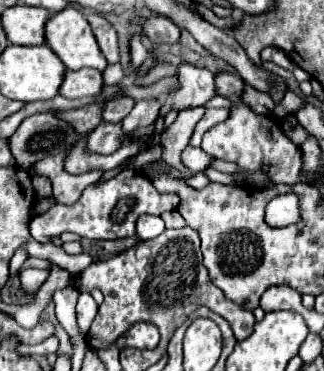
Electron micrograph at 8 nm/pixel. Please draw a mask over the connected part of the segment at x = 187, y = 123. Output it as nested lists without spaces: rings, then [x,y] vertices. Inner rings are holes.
[[[194,108],[194,110],[180,110],[178,112],[178,118],[176,122],[162,132],[162,160],[176,168],[182,176],[186,178],[192,178],[194,172],[192,170],[186,170],[186,166],[182,166],[182,160],[180,160],[180,154],[182,150],[188,146],[188,140],[190,140],[190,134],[196,126],[196,122],[202,118],[204,114],[204,108]]]

